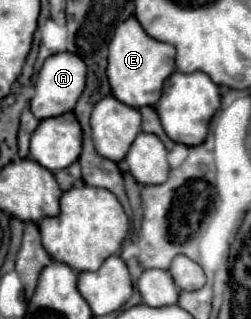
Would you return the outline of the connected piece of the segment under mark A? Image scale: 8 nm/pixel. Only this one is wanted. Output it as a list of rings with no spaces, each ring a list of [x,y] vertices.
[[[57,53],[47,57],[43,67],[37,73],[37,83],[35,83],[35,95],[31,99],[31,111],[37,119],[47,119],[47,117],[57,117],[63,113],[73,111],[77,99],[81,97],[87,81],[87,65],[85,61],[75,55],[75,53]]]

